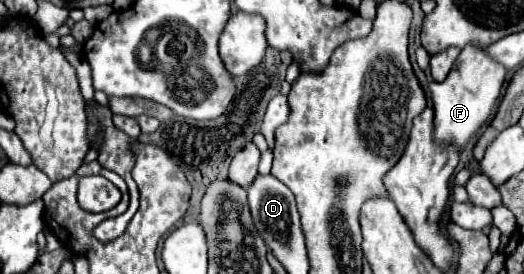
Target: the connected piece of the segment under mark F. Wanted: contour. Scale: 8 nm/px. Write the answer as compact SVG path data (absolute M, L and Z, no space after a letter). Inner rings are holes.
M469 43L461 49L451 73L445 81L437 85L429 85L433 95L433 109L435 109L435 139L437 143L457 145L459 149L477 133L477 129L489 119L491 109L499 97L503 87L507 69L497 63L485 47Z

